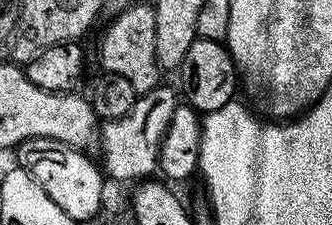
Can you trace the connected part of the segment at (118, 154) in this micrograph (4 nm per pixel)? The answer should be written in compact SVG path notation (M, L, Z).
M172 88L149 89L144 96L142 93L136 99L129 114L102 125L99 133L99 148L103 152L101 168L110 179L112 176L115 180L143 180L146 176L156 175L161 142L165 138L165 130L169 130L169 122L177 103L177 92Z

